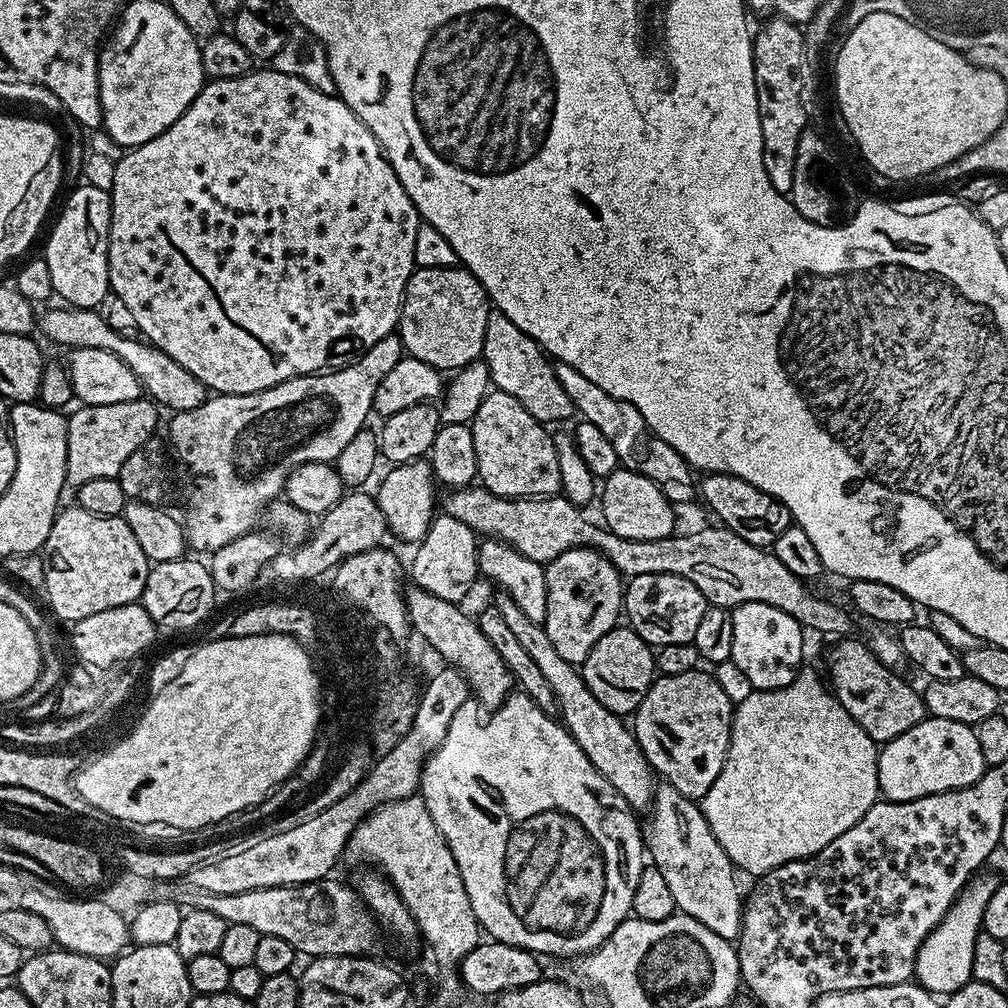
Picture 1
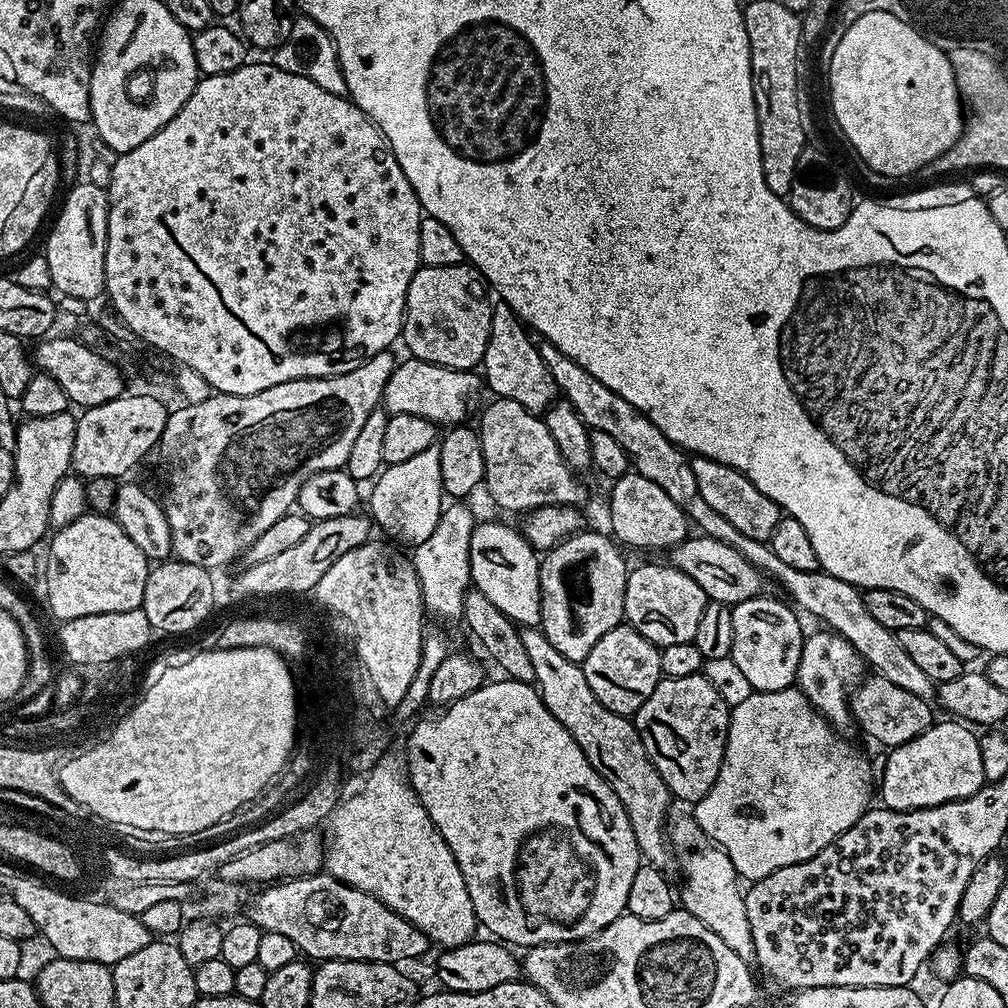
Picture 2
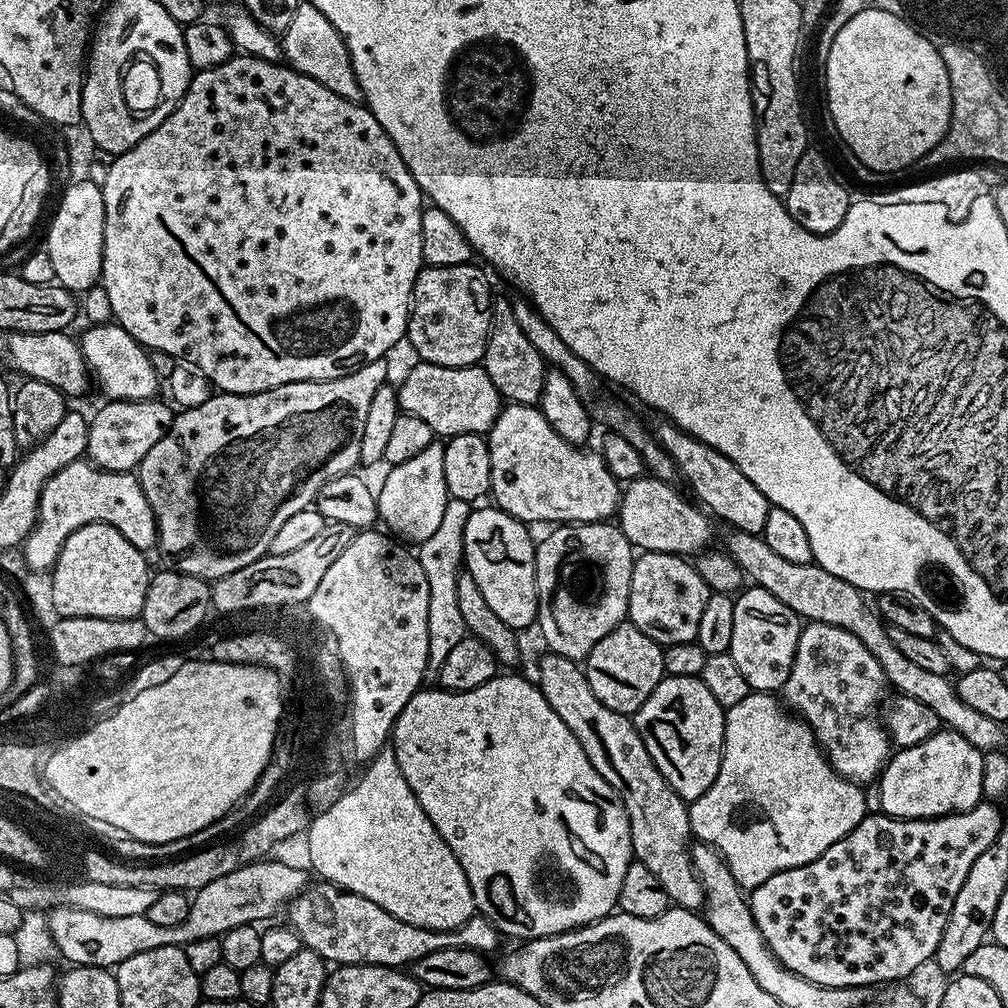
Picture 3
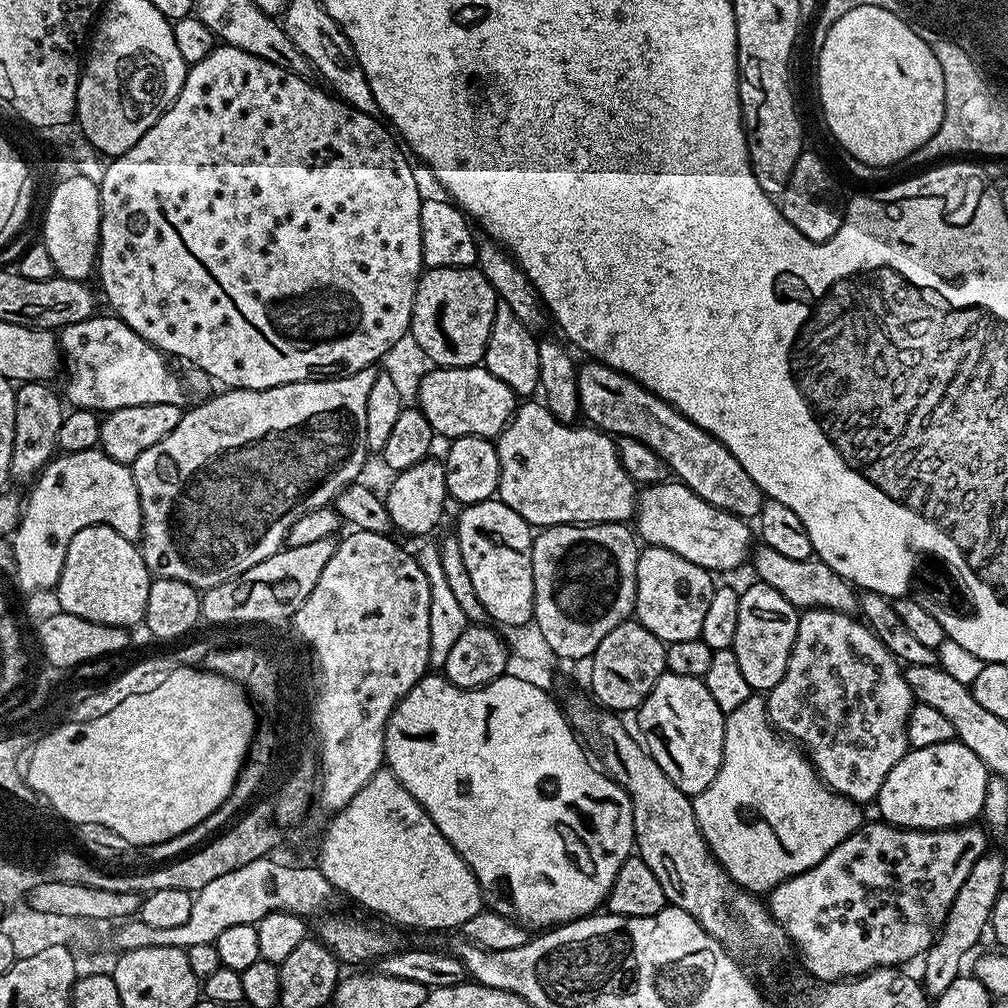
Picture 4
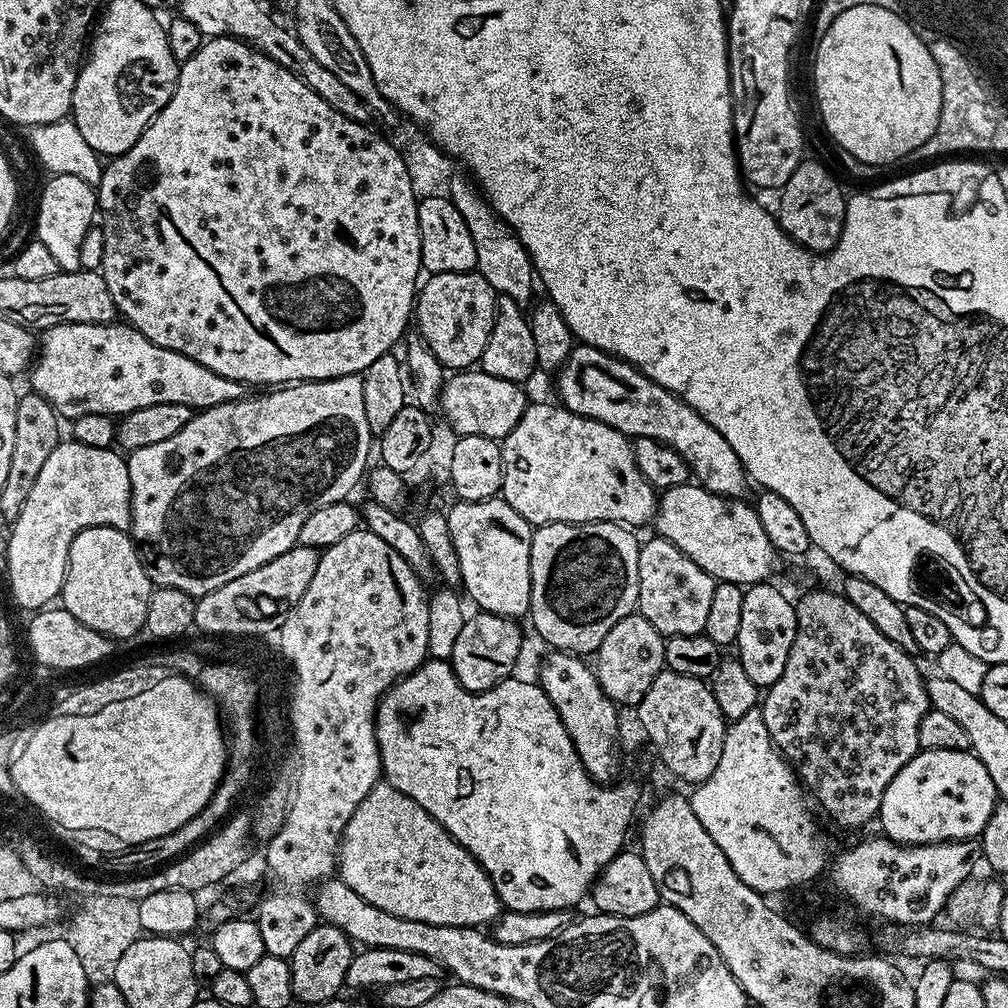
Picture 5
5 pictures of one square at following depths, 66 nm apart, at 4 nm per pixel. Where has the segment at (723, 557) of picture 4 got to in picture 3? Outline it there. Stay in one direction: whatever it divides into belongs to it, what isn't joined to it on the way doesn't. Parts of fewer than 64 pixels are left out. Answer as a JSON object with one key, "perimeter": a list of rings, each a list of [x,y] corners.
{"perimeter":[[[645,474],[623,489],[618,509],[618,527],[633,549],[688,558],[692,556],[691,552],[703,553],[711,545],[708,543],[712,540],[713,521],[687,495],[684,497],[672,487],[667,480],[658,480]]]}

